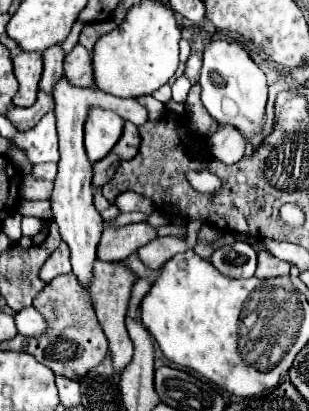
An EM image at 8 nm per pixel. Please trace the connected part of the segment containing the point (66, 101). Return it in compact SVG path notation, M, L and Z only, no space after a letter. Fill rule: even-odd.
M60 77L52 89L54 101L56 101L56 121L58 121L58 137L60 137L60 161L58 161L58 175L54 179L54 191L50 197L52 203L52 215L60 227L62 239L68 243L72 251L72 273L78 277L80 285L88 291L88 301L92 303L90 297L90 281L92 281L92 267L96 261L96 247L100 241L100 235L104 231L104 219L100 213L94 209L92 195L92 163L86 157L84 151L84 123L90 113L90 109L100 107L100 109L110 109L116 111L124 121L132 121L134 125L144 125L148 121L146 109L136 101L136 99L122 99L114 97L106 91L100 91L98 87L76 87L72 85L66 77Z

